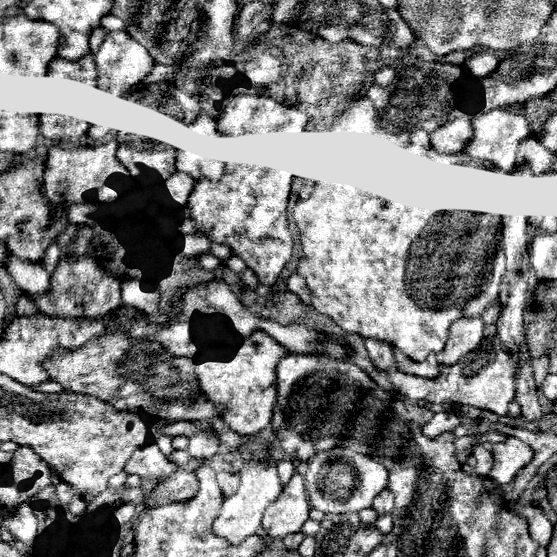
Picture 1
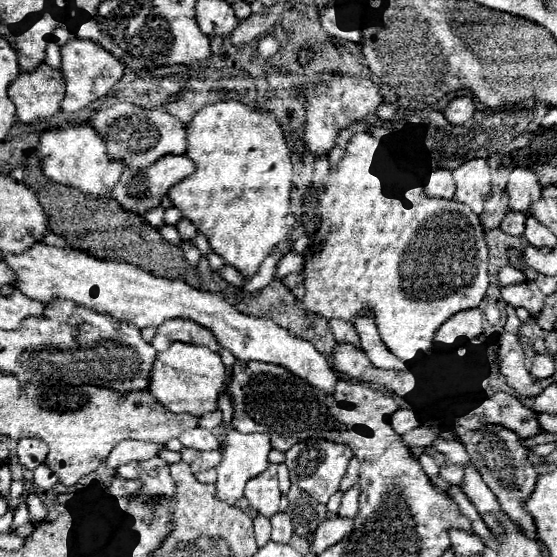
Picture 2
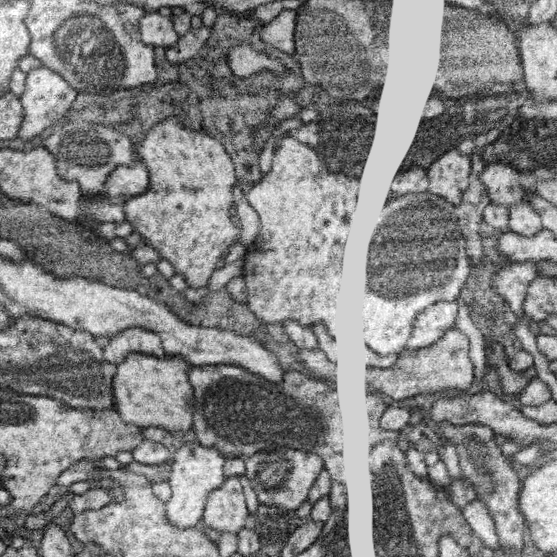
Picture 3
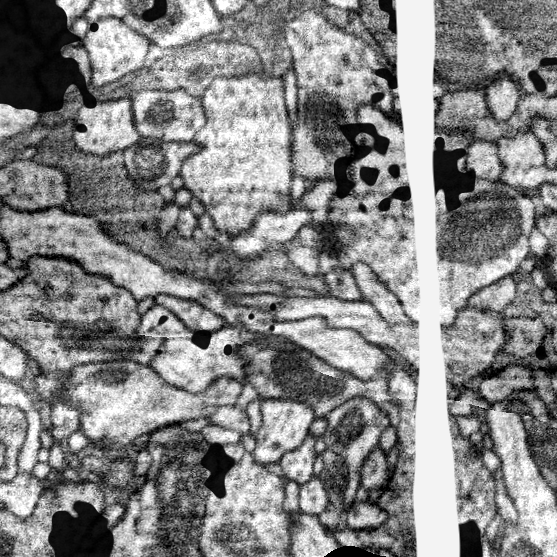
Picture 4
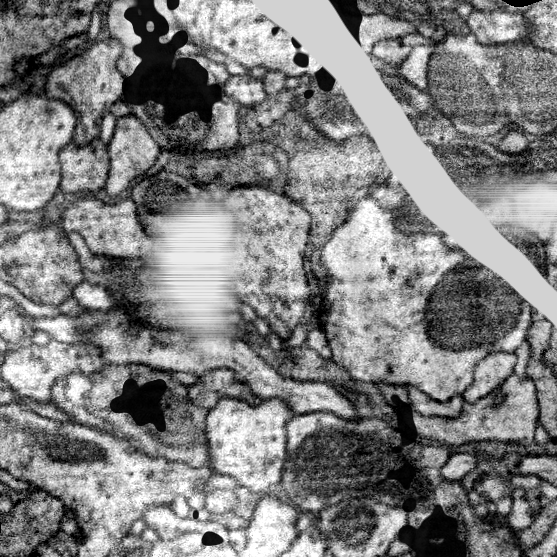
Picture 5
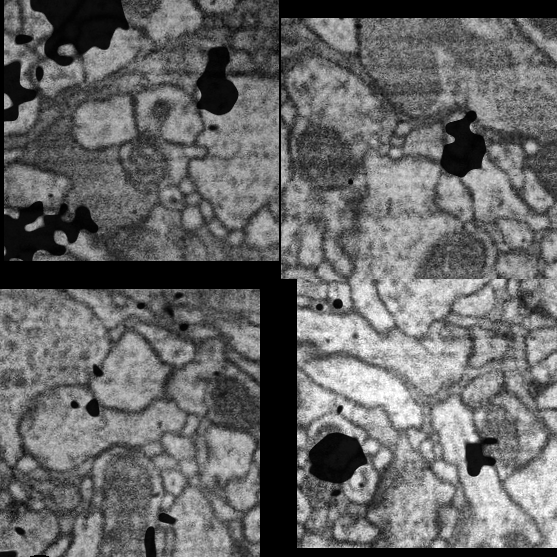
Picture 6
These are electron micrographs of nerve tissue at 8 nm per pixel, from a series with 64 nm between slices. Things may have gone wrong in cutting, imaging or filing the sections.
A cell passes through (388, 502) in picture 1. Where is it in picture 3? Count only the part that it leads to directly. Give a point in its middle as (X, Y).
(322, 487)

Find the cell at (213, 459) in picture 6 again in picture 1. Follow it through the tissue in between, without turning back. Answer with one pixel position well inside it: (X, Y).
(241, 516)

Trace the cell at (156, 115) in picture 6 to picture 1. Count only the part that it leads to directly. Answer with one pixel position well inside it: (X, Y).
(148, 143)

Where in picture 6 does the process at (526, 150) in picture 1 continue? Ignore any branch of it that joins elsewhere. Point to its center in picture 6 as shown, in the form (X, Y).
(536, 197)

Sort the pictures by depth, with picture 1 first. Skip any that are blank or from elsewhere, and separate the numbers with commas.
1, 5, 3, 2, 4, 6

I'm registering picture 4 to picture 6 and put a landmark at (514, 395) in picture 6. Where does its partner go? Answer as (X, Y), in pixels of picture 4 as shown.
(535, 384)

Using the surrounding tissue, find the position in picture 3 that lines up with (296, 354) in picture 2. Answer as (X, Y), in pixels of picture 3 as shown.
(246, 354)

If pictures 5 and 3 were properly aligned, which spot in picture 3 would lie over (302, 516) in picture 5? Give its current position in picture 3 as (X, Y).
(223, 466)

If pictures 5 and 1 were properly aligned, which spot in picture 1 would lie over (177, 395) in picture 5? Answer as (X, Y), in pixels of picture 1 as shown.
(155, 349)

